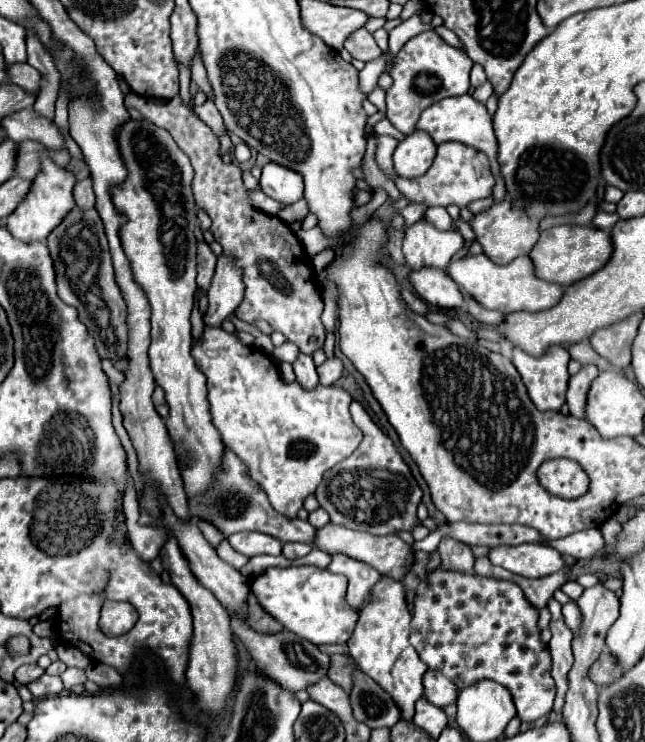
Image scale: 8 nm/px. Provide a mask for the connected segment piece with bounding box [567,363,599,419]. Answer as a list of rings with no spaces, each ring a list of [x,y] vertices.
[[[587,363],[581,367],[581,371],[569,379],[569,389],[567,389],[567,405],[571,415],[583,419],[583,397],[591,385],[591,381],[599,375],[599,369],[593,363]]]

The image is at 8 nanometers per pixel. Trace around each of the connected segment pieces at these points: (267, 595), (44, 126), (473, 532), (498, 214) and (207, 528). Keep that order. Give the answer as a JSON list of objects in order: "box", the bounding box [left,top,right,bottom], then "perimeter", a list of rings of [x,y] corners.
[{"box":[251,567,359,645],"perimeter":[[[271,567],[251,581],[251,593],[283,627],[315,645],[347,643],[359,619],[359,613],[345,603],[347,579],[319,567]]]},{"box":[3,107,65,151],"perimeter":[[[27,107],[23,111],[17,111],[3,119],[3,129],[7,131],[7,137],[13,141],[39,141],[49,151],[65,151],[65,137],[61,129],[55,125],[53,119],[47,119],[39,113],[35,113],[33,107]]]},{"box":[413,523,547,553],"perimeter":[[[445,523],[439,529],[431,531],[423,541],[413,543],[413,552],[417,549],[433,553],[439,547],[443,537],[457,539],[467,545],[485,545],[485,547],[499,547],[499,545],[519,545],[519,543],[547,543],[547,539],[531,527],[525,525],[469,525],[469,523]]]},{"box":[469,197,541,265],"perimeter":[[[505,197],[503,201],[495,201],[487,211],[473,215],[469,221],[471,229],[475,231],[475,239],[483,247],[483,253],[497,265],[505,265],[519,255],[527,255],[539,239],[539,223],[541,223],[541,219],[535,221],[535,219],[527,217],[527,213],[523,213],[523,209],[515,209],[511,205],[509,197]]]},{"box":[195,519,223,547],"perimeter":[[[197,519],[195,523],[197,523],[199,531],[203,533],[203,537],[205,537],[213,547],[219,547],[219,543],[223,541],[223,533],[219,533],[219,529],[215,529],[215,525],[209,525],[209,523],[203,521],[203,519]]]}]

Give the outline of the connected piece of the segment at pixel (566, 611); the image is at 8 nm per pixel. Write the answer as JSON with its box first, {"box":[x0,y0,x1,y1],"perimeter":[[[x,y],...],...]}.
{"box":[563,601,581,631],"perimeter":[[[571,601],[571,607],[563,607],[563,617],[565,617],[565,623],[571,631],[577,631],[579,625],[581,625],[581,615],[579,615],[579,607],[575,601]]]}

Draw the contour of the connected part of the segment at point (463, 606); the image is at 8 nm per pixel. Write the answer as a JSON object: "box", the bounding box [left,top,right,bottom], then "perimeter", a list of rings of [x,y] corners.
{"box":[409,569,555,723],"perimeter":[[[435,569],[417,587],[409,641],[411,649],[417,649],[419,661],[425,661],[429,669],[443,671],[459,689],[479,679],[499,681],[505,687],[509,687],[517,707],[517,717],[521,721],[531,723],[543,715],[549,715],[555,699],[555,683],[551,677],[551,655],[545,643],[539,639],[537,619],[539,611],[529,605],[519,585],[511,581],[497,581],[481,575],[459,575],[453,571]]]}

